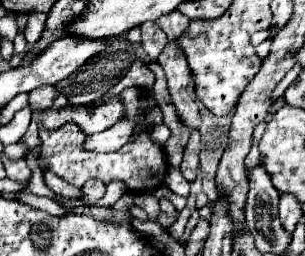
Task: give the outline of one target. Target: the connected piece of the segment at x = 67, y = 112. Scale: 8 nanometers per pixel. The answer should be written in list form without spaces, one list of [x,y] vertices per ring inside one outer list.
[[[113,95],[109,99],[99,99],[93,103],[93,107],[65,105],[61,109],[49,109],[47,113],[35,111],[29,129],[25,131],[25,135],[19,141],[25,143],[27,155],[37,150],[37,155],[41,155],[42,143],[38,132],[39,125],[45,125],[47,129],[57,129],[65,123],[77,123],[85,135],[91,135],[91,133],[111,129],[117,121],[123,119],[123,115],[125,115],[125,107],[123,107],[119,95]]]

